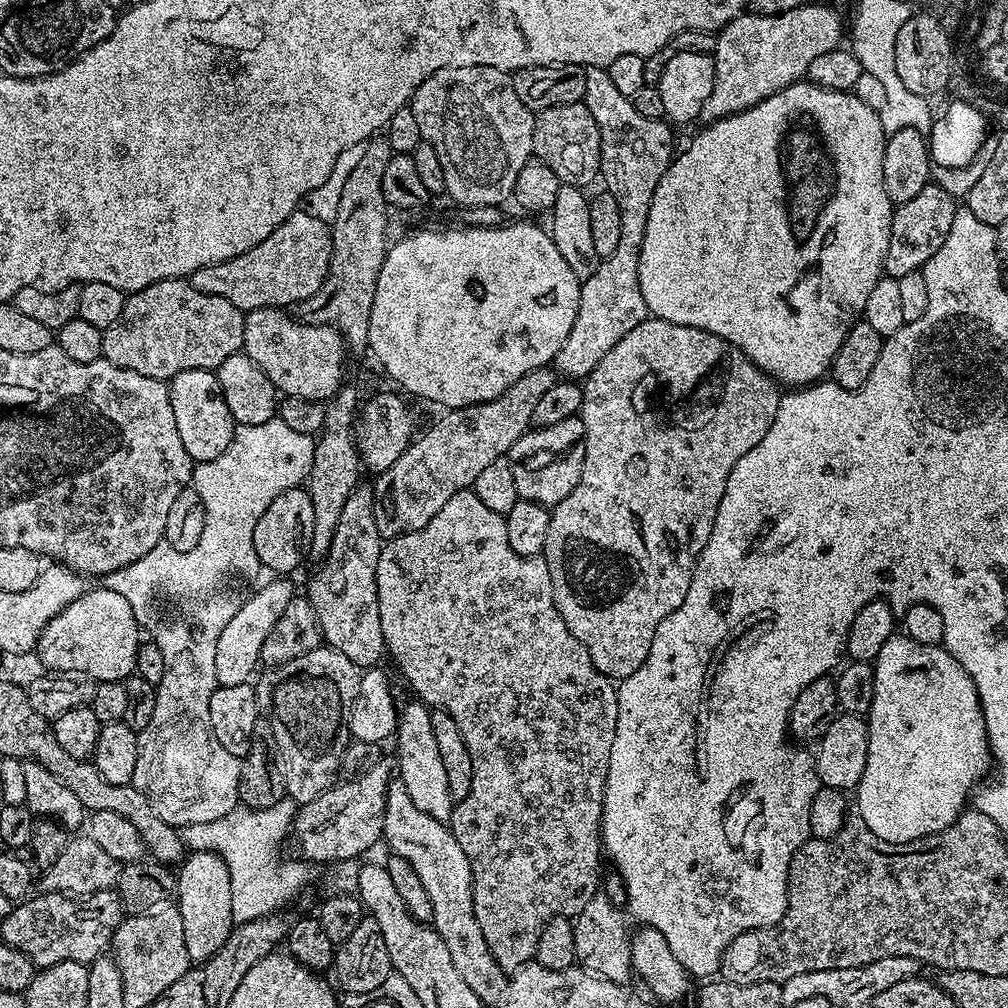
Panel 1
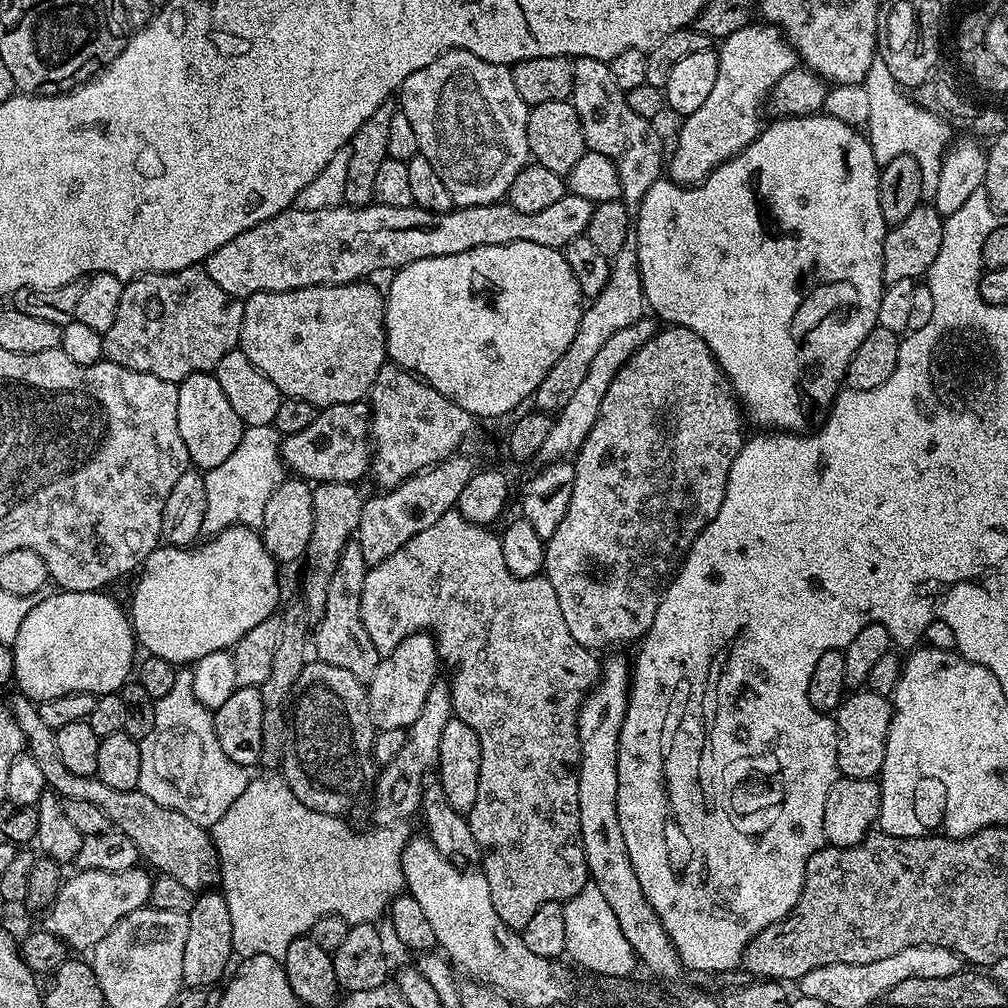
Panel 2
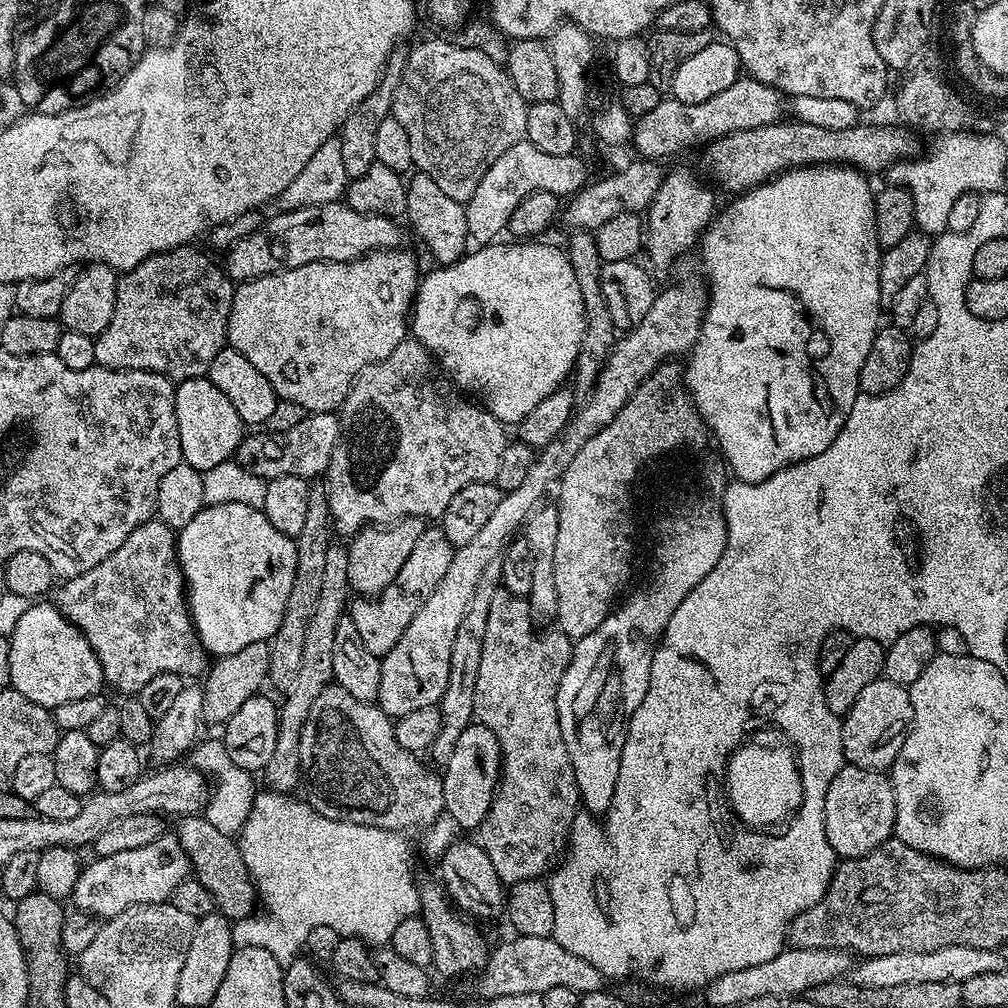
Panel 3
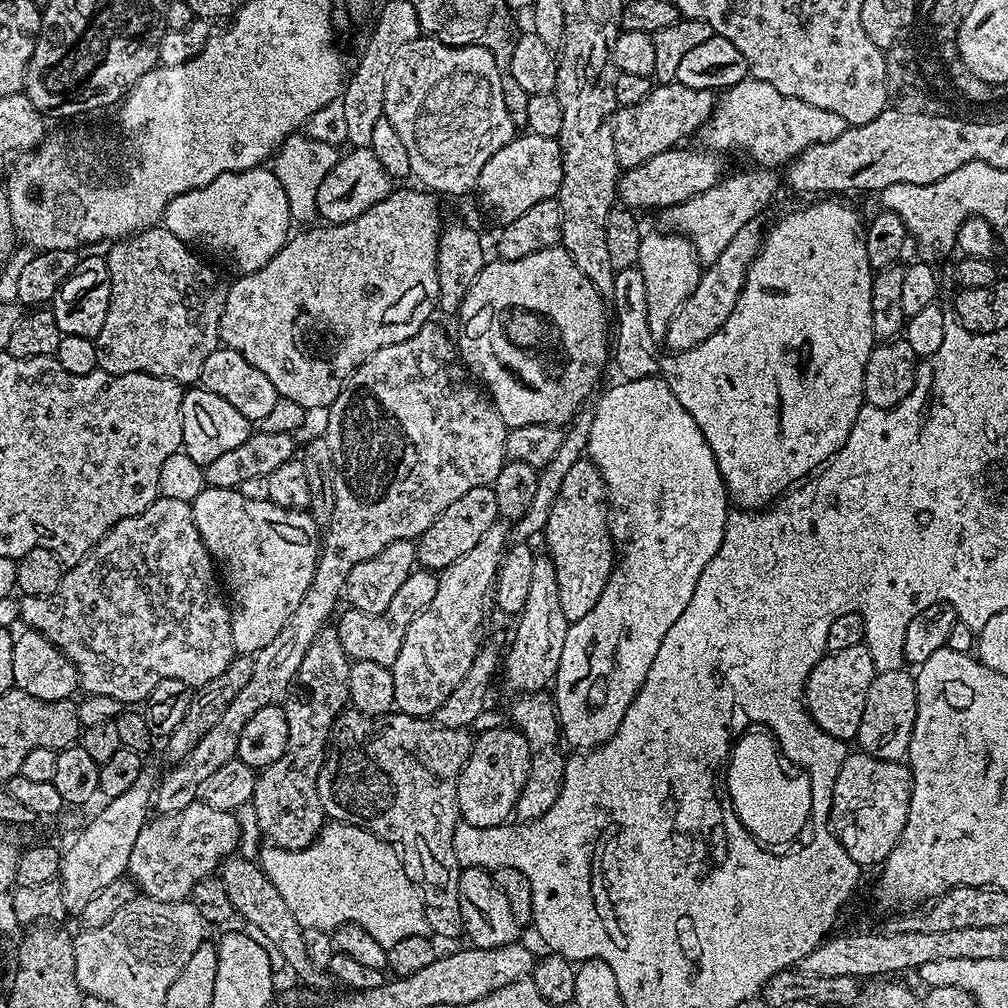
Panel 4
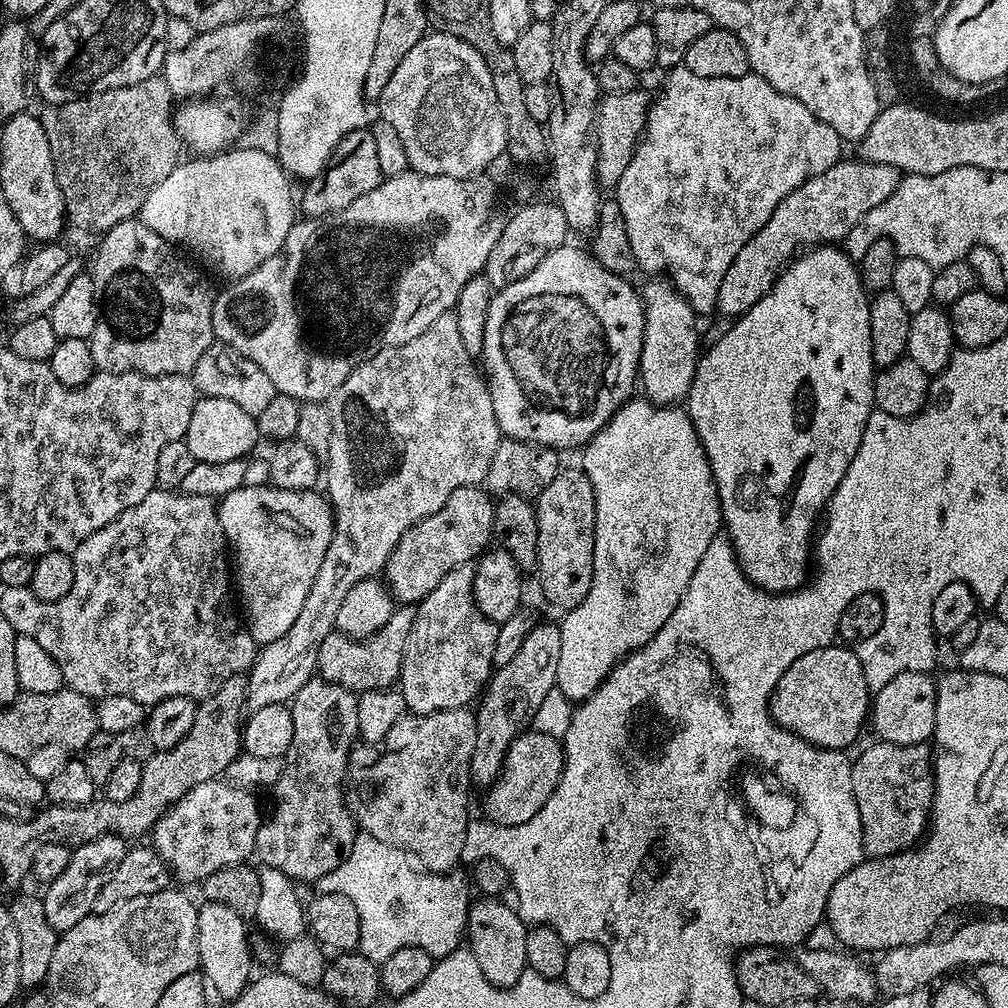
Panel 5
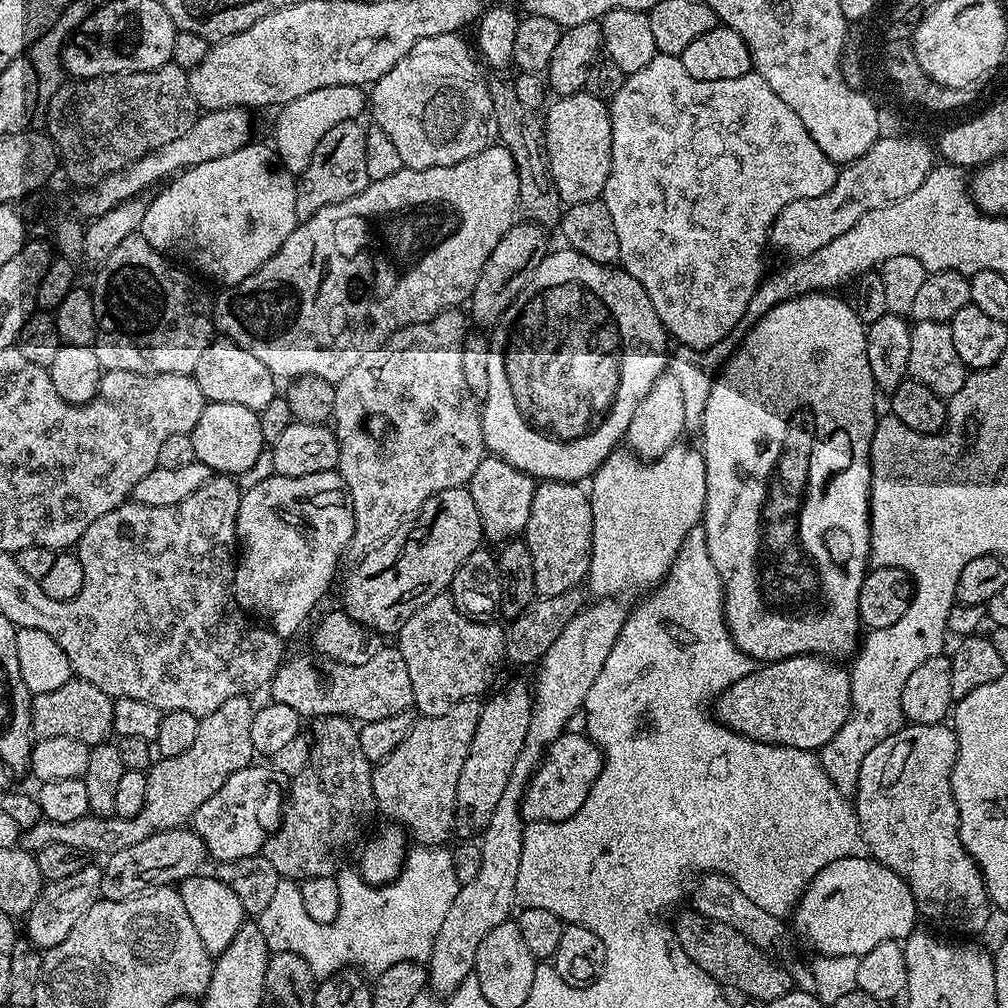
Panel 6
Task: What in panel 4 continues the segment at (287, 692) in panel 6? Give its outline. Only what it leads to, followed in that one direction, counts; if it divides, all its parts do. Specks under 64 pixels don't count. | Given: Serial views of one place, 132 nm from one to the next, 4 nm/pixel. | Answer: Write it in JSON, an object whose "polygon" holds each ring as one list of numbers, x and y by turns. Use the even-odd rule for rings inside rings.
{"polygon":[[413,570,406,578,406,582,402,582,402,590,398,590,398,594,394,594,390,606,386,606,386,610,382,610,382,614,366,614,357,608,345,607,345,612,339,613,340,621,338,621,338,616,334,627,342,642,342,650,348,655,349,661,369,660,378,662,378,666,391,668,392,663,396,661,396,655,402,646,402,638,406,634,410,622,414,622,414,618,418,618,418,614,422,614,422,610,428,605,430,598,434,598,436,578,435,571]]}

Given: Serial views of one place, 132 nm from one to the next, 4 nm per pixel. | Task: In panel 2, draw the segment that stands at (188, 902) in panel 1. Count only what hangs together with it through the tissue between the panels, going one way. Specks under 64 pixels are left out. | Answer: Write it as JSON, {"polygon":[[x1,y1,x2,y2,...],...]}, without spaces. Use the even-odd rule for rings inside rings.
{"polygon":[[204,890,197,895,194,906,186,915,188,918,186,954,182,954,184,984,187,987,192,987,193,990,212,988,216,986,216,983,219,985,225,979,226,973,234,960,230,906,226,906,223,891],[228,963,230,963,229,968]]}

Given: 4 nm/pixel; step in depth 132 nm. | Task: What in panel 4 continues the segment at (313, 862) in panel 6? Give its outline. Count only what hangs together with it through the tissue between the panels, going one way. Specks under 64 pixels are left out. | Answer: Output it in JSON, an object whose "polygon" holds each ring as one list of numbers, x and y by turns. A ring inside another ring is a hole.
{"polygon":[[326,626,310,642,310,650,306,650,306,658,302,658,302,666,298,666,298,674,293,680,288,695,282,701,286,714,286,750,278,762,266,766,257,775,252,805,254,814,258,814,258,826,261,837,277,848,298,851,313,844,326,823,322,798,318,798,318,778,324,765,324,757,328,755,332,738,332,727,345,708,349,707,348,691,350,690,350,670,352,665,348,655,342,650,342,642,338,638,335,627]]}

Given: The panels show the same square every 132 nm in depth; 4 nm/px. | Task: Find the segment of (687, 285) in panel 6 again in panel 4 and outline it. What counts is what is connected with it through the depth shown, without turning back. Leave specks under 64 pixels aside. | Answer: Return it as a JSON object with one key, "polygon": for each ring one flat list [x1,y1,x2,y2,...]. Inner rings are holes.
{"polygon":[[749,78,723,89,719,93,710,118,700,127,699,139,704,139,702,144,705,149,717,154,745,152,760,168,752,168,749,172,736,172,733,176,725,175,710,190,681,204,675,204,672,208,663,209,663,227,686,236,695,246,697,258,705,265,712,264,718,258,718,254,726,250,734,234,738,234,738,230,742,230,742,226,746,226,751,220,757,219,761,215,759,212,771,202,772,195,776,192,776,176,768,168,783,169,791,164,795,156,802,154,802,150,822,142,834,142,834,138,838,138,838,134,842,134,848,127,850,126,846,118,841,118,830,110,818,110,818,106,810,106,810,102,802,102,802,98,790,98,786,94,781,94,779,90,774,90,774,86,770,86,770,82]]}

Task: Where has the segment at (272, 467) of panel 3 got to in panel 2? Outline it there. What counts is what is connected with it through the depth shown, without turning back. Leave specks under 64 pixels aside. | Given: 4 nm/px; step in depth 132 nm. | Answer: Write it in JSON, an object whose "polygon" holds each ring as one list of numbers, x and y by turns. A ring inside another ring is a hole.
{"polygon":[[367,403,323,409,306,430,280,441,280,457,297,477,321,484,356,484,370,470,370,408]]}

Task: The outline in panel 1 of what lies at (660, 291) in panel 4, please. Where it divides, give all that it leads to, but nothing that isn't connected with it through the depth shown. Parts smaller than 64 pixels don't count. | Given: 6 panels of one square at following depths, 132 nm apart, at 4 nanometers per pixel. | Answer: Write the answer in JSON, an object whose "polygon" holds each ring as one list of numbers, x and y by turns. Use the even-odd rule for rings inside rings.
{"polygon":[[820,2,798,10,786,10,786,14,735,16,716,36,714,90,710,98,706,98,706,106,702,106,700,120,705,125,712,124,754,106,786,86,803,81,814,58,841,47,843,32,845,35,845,21,843,24,834,9]]}

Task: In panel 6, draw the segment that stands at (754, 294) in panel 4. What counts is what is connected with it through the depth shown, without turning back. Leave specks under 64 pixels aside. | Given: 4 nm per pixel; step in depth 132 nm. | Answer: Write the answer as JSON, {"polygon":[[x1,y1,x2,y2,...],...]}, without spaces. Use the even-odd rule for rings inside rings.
{"polygon":[[821,290,819,292,808,292,805,296,796,296,792,300,782,302,768,311,767,316,761,318,752,328,743,333,744,341,733,351,732,355,724,361,719,369,718,378,713,380,710,398,706,398,706,410,704,411,704,426,702,435,704,435,704,444,702,451,704,453,704,465,706,466,706,502,704,503,704,518,702,527,706,546,710,554,710,562,714,562,714,570,718,570,720,581,724,587,724,620,728,623,728,633,731,634,732,640,748,656,751,656,756,662,771,662,774,660,785,660,791,656,823,656,833,662,843,661,843,656,851,657,857,651,858,641,862,636,862,625,860,615,858,614,858,594,862,590,862,582,870,568,870,518,868,513,872,502,872,462,868,459,868,449,872,447,872,435,876,429,878,411,876,412,876,396,878,389,874,378,870,374,870,362,866,358,866,346,868,338,866,335,866,326,856,316,855,307,848,304,838,297,832,296,831,291]]}

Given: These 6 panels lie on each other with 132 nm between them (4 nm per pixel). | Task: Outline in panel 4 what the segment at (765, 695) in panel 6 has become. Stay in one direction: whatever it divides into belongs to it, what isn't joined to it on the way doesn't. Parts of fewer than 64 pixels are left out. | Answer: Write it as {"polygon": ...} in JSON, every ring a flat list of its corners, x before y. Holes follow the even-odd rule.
{"polygon":[[867,643,849,646,847,650,828,652,810,670,804,687,804,707,818,727,834,739,855,741,858,726,862,726,862,709,866,707,866,694,870,682,876,677,873,649]]}

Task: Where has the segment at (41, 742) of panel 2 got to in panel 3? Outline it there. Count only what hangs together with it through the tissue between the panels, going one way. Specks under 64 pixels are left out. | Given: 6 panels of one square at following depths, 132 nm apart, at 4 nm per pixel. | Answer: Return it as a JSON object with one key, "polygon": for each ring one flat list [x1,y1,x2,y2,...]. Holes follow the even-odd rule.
{"polygon":[[202,814,183,817,177,824,180,825,174,828,174,832,186,850,194,879,210,890,218,911,233,922,253,915,258,908,258,889,250,878,250,870,246,870,246,862,242,862,239,843,233,837,221,834,215,826,210,826]]}

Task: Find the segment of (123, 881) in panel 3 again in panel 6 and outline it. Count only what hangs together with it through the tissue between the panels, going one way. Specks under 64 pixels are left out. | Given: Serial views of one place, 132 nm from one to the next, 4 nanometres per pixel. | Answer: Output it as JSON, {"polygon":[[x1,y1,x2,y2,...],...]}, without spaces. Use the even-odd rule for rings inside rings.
{"polygon":[[253,762,230,774,230,778,222,782,222,787,206,798,206,802,202,802,192,816,190,827,200,835,213,861,250,858,264,847,266,832,260,829,260,799,264,796,264,783,268,780,269,769,259,768,258,764]]}

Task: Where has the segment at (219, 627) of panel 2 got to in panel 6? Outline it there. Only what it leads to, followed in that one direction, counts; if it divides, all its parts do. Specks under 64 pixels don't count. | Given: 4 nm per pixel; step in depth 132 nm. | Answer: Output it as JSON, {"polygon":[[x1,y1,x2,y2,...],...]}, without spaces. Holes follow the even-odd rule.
{"polygon":[[339,471,301,476,273,474,266,478,266,482,258,482,258,486,247,489,241,495,236,515,238,563,232,579,236,601,245,613,267,621,277,636,289,638,307,622,316,603,327,594,344,551,349,551,353,534,354,506]]}

